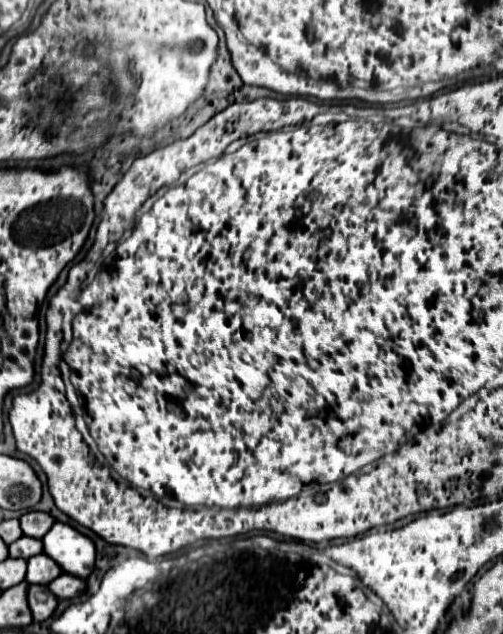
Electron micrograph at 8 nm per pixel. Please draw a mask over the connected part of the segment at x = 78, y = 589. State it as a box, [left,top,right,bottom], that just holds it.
[48,574,86,598]

